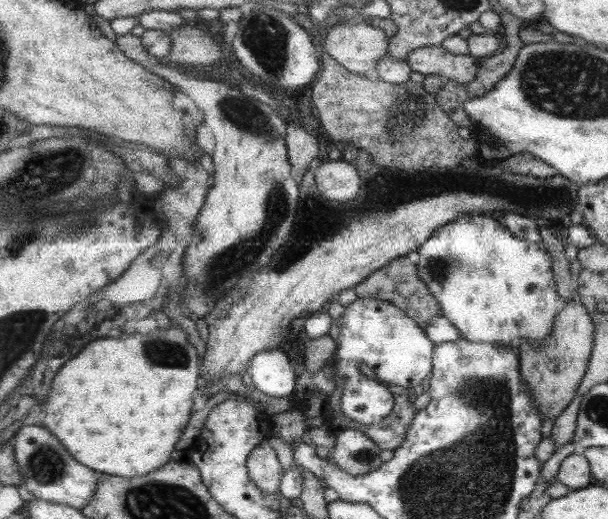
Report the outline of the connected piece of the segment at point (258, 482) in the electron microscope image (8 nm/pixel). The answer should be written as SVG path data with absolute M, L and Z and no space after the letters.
M267 441L251 450L246 462L250 481L265 494L279 496L278 484L283 470Z

